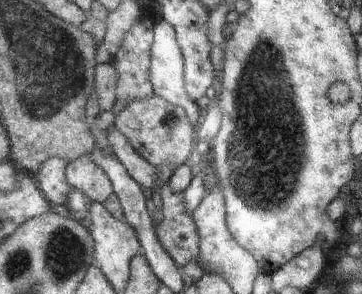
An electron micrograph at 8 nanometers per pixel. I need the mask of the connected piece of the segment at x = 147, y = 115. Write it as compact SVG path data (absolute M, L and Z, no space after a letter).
M153 95L144 101L135 101L128 108L124 108L116 114L114 128L126 136L127 140L144 157L150 165L159 167L161 165L187 164L186 158L192 152L196 130L189 124L184 110L168 101L161 100Z

